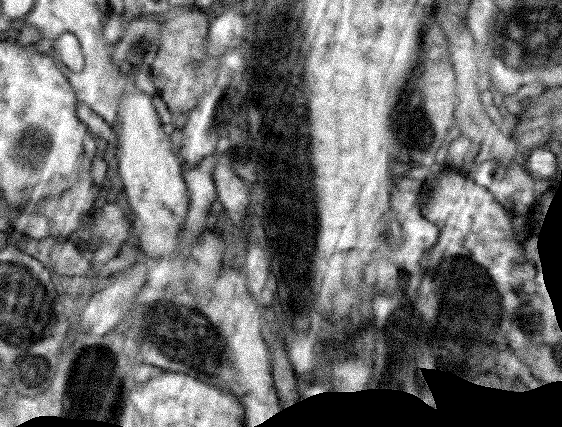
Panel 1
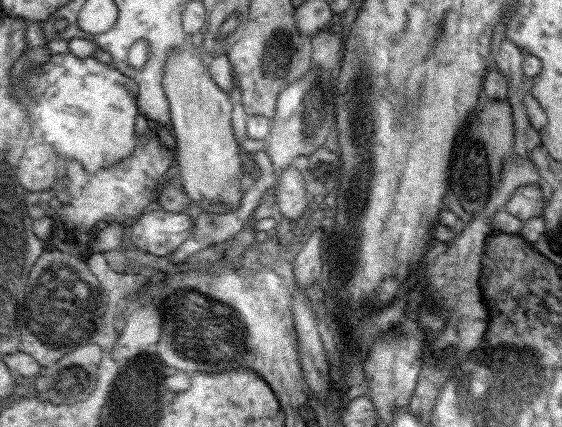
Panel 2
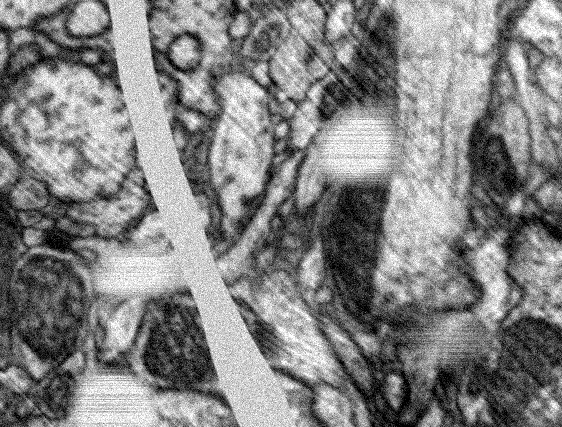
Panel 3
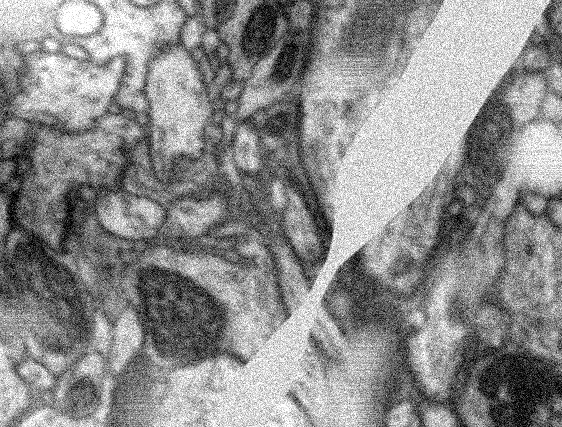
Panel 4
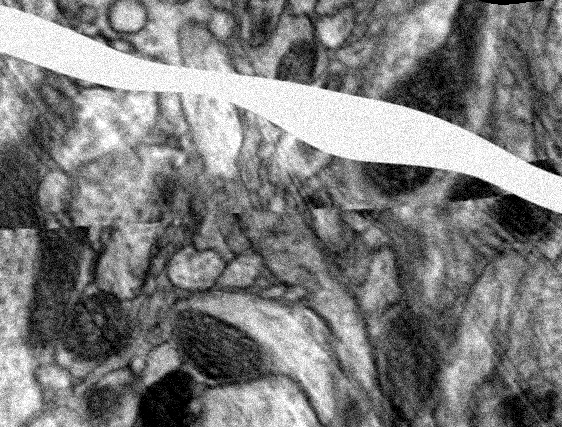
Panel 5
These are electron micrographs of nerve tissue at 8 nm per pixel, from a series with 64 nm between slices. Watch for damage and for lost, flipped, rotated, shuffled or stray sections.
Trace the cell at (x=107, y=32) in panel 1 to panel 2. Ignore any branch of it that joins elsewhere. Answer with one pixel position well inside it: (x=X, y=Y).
(x=194, y=13)

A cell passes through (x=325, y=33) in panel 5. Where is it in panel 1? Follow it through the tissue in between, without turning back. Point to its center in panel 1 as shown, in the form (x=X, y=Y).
(x=226, y=34)

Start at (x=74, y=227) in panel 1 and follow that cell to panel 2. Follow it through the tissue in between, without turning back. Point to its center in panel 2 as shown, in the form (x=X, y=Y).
(x=116, y=196)

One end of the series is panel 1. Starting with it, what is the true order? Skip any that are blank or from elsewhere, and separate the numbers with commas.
1, 3, 2, 4, 5

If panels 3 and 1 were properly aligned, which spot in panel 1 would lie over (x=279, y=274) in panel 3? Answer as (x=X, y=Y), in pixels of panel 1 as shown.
(x=228, y=271)

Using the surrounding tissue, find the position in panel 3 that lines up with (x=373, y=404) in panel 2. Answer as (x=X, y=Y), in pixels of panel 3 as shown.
(x=409, y=378)

